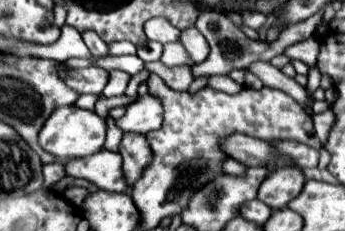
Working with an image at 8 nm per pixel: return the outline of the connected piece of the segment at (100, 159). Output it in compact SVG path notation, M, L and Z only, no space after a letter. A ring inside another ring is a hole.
M101 149L97 155L89 155L85 159L69 159L65 163L67 175L83 177L95 183L103 191L131 193L131 187L123 173L123 159L119 153L109 149Z

